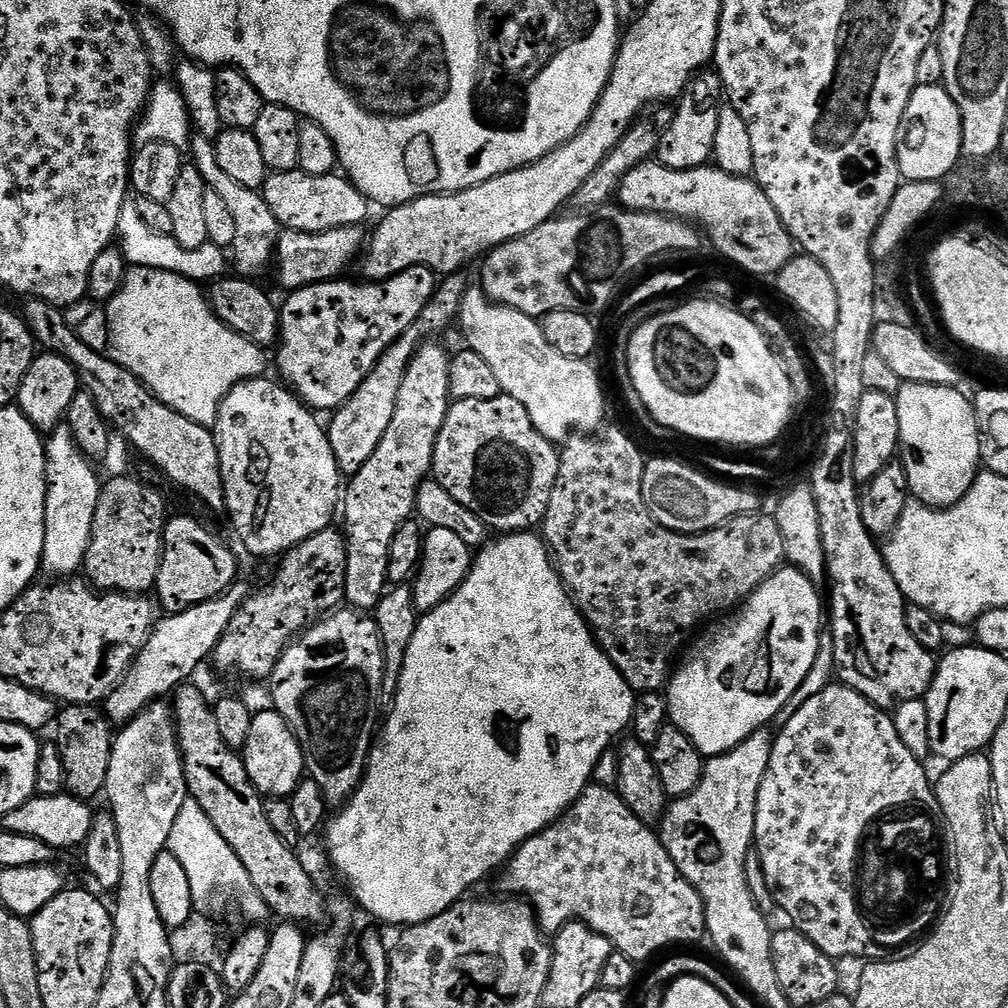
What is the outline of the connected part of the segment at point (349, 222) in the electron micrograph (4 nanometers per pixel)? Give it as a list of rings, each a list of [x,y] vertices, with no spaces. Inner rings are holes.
[[[302,171],[273,172],[264,179],[262,195],[281,229],[290,232],[325,232],[335,228],[355,228],[368,216],[370,201],[343,174],[315,176]]]

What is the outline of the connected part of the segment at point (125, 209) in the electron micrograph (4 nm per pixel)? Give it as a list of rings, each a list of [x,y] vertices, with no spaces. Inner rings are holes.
[[[126,202],[122,206],[116,230],[118,233],[118,251],[125,261],[134,268],[166,270],[170,274],[184,276],[187,280],[215,282],[225,275],[230,264],[225,249],[218,246],[207,243],[198,246],[198,250],[182,250],[182,246],[178,246],[178,242],[174,242],[172,236],[163,236],[150,230],[150,226],[146,226],[146,222],[142,222],[136,205],[132,202]]]

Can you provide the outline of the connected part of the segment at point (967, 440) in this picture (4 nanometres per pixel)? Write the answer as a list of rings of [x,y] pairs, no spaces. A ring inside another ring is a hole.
[[[901,383],[896,393],[898,426],[900,427],[899,459],[906,470],[908,491],[921,504],[929,508],[949,508],[957,504],[970,490],[982,468],[980,459],[980,428],[976,424],[973,401],[960,393],[959,387],[947,388],[937,384]]]

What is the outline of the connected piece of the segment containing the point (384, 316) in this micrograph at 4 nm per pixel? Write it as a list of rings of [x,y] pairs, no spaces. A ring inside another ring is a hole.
[[[417,264],[379,282],[351,284],[344,279],[348,278],[327,280],[325,284],[311,284],[297,292],[288,292],[284,305],[281,303],[278,308],[280,341],[275,352],[276,364],[280,367],[279,379],[312,410],[342,407],[354,390],[366,382],[370,370],[374,370],[385,350],[422,314],[438,287],[437,273]]]

